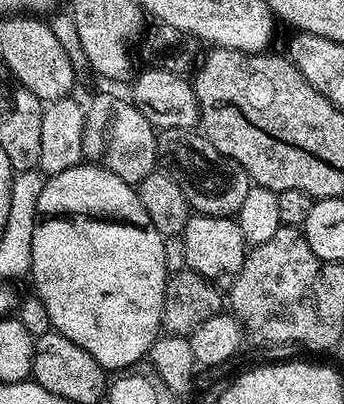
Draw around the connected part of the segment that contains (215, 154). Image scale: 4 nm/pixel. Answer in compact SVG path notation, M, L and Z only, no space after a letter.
M162 129L157 134L157 164L175 183L179 183L179 191L187 199L190 210L194 214L207 217L233 217L243 207L243 199L247 199L247 191L251 187L249 176L231 159L227 159L200 132L188 129Z

